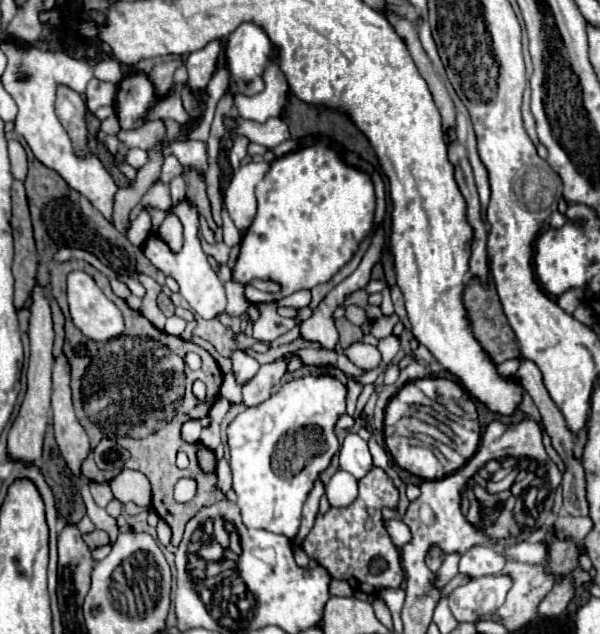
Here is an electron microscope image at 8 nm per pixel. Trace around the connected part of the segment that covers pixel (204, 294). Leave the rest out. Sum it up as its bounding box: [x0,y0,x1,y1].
[144,199,226,319]

